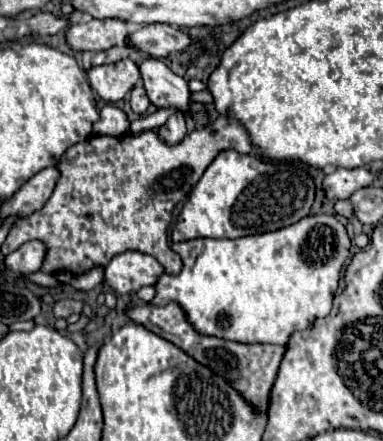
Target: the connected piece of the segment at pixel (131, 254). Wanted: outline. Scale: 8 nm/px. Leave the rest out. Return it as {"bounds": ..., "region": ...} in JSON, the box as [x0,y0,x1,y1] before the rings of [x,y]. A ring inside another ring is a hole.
{"bounds":[104,251,162,295],"region":[[[126,251],[104,267],[104,283],[118,295],[134,293],[144,285],[154,285],[162,275],[160,263],[152,255],[140,251]]]}

